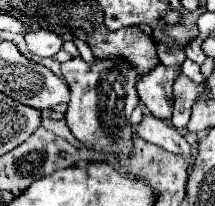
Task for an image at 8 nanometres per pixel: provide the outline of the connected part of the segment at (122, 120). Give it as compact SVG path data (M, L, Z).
M73 56L71 60L63 62L61 68L63 78L71 90L65 120L73 136L87 148L93 148L97 152L115 152L121 160L125 160L133 146L133 126L129 122L129 116L139 104L139 96L135 90L135 84L139 80L137 72L133 72L129 64L121 64L121 60L85 62L81 56Z

